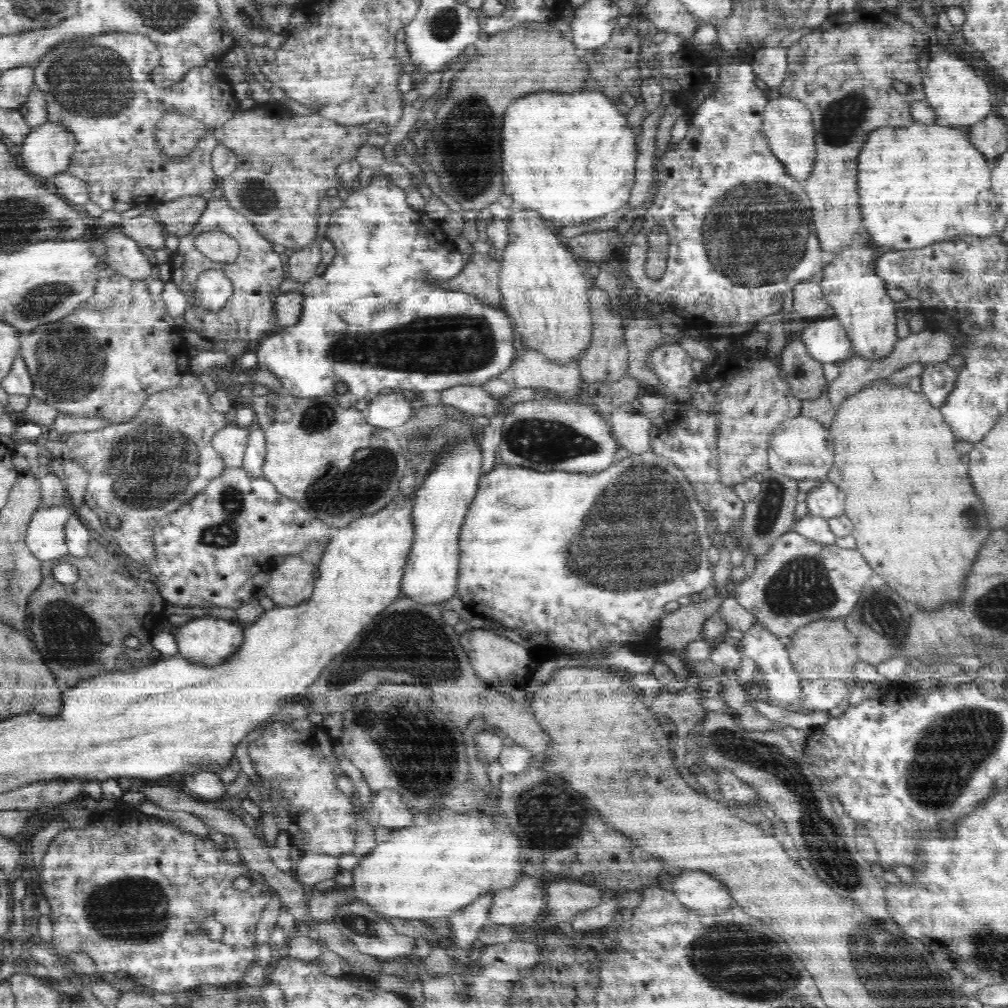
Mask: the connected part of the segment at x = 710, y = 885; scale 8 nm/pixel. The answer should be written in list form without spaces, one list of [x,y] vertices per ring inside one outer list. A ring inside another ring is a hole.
[[[682,871],[677,877],[668,878],[666,886],[684,907],[693,911],[700,910],[700,912],[722,914],[724,910],[728,910],[734,904],[728,888],[722,886],[718,880],[714,880],[712,876],[708,876],[704,871]]]

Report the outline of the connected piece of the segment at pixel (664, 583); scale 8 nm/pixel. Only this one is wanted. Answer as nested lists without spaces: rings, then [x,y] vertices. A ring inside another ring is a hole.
[[[652,448],[639,455],[630,455],[620,462],[615,461],[606,470],[592,474],[558,472],[558,470],[536,472],[531,468],[496,464],[488,474],[479,479],[476,496],[470,503],[460,536],[458,536],[460,574],[458,574],[456,594],[462,597],[464,606],[473,612],[474,616],[485,620],[495,620],[497,623],[516,630],[524,628],[528,632],[546,632],[554,644],[560,644],[572,650],[588,650],[588,648],[604,648],[604,646],[618,648],[620,644],[626,644],[623,646],[644,654],[647,654],[645,653],[647,648],[653,648],[653,658],[656,660],[661,651],[657,646],[657,619],[662,614],[664,606],[672,600],[677,601],[681,596],[692,595],[695,592],[706,594],[711,590],[715,566],[707,556],[707,550],[712,545],[707,527],[706,512],[698,502],[694,487],[684,475],[684,471],[663,456],[656,455]]]

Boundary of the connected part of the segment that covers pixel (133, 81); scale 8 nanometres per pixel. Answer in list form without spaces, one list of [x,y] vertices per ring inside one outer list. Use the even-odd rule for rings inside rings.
[[[113,32],[64,41],[41,56],[32,66],[33,83],[45,94],[47,121],[64,124],[76,141],[66,171],[87,184],[89,200],[106,212],[116,210],[119,201],[120,204],[134,206],[140,204],[157,206],[182,196],[202,195],[212,190],[214,186],[216,176],[211,165],[211,154],[219,144],[212,132],[235,115],[240,109],[240,101],[234,97],[232,84],[226,75],[215,74],[206,66],[192,68],[187,72],[188,76],[184,76],[184,80],[168,88],[157,86],[151,79],[151,72],[159,65],[160,59],[160,50],[147,36]],[[170,110],[191,116],[209,130],[200,136],[187,157],[170,159],[156,143],[154,135],[156,124]]]

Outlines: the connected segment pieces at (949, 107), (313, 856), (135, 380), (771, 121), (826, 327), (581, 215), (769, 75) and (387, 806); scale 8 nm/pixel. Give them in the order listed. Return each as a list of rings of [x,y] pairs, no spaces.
[[[940,44],[932,45],[928,54],[929,63],[925,68],[922,84],[926,100],[935,111],[937,120],[942,122],[948,120],[948,124],[967,128],[986,118],[992,112],[992,94],[983,76],[978,76],[981,73],[976,72],[976,68],[968,68],[971,65],[954,56],[948,50],[948,45],[946,47],[940,47]]]
[[[303,853],[295,866],[296,879],[306,886],[312,886],[335,878],[340,871],[338,856],[328,856],[322,853]]]
[[[115,275],[110,278],[101,277],[96,284],[95,294],[85,303],[83,308],[72,312],[72,316],[66,316],[58,322],[44,324],[40,328],[31,330],[30,333],[22,333],[21,358],[26,362],[28,372],[33,382],[33,391],[30,396],[43,400],[46,404],[57,408],[59,412],[66,415],[98,416],[106,418],[109,423],[119,424],[133,420],[137,412],[142,408],[144,401],[155,392],[167,391],[181,383],[184,375],[190,374],[189,346],[182,337],[182,328],[176,326],[174,319],[168,315],[168,310],[164,307],[164,301],[160,295],[150,294],[144,280],[125,278]]]
[[[789,96],[769,99],[763,110],[763,133],[776,158],[794,179],[803,181],[810,176],[816,158],[815,128],[812,113],[806,104]]]
[[[832,315],[830,320],[810,324],[800,333],[808,353],[821,363],[836,363],[855,357],[844,326]]]
[[[540,92],[518,98],[504,116],[504,152],[501,152],[504,193],[512,197],[513,208],[517,210],[536,210],[540,218],[552,220],[556,226],[582,226],[620,210],[630,200],[636,170],[636,144],[636,135],[627,118],[603,92]]]
[[[784,46],[765,47],[758,49],[751,62],[756,76],[769,88],[778,88],[784,81],[788,70],[788,57]]]
[[[384,790],[378,796],[374,796],[372,808],[366,812],[368,823],[372,827],[386,827],[389,831],[395,831],[404,826],[412,826],[412,814],[402,804],[402,798],[398,792]]]

